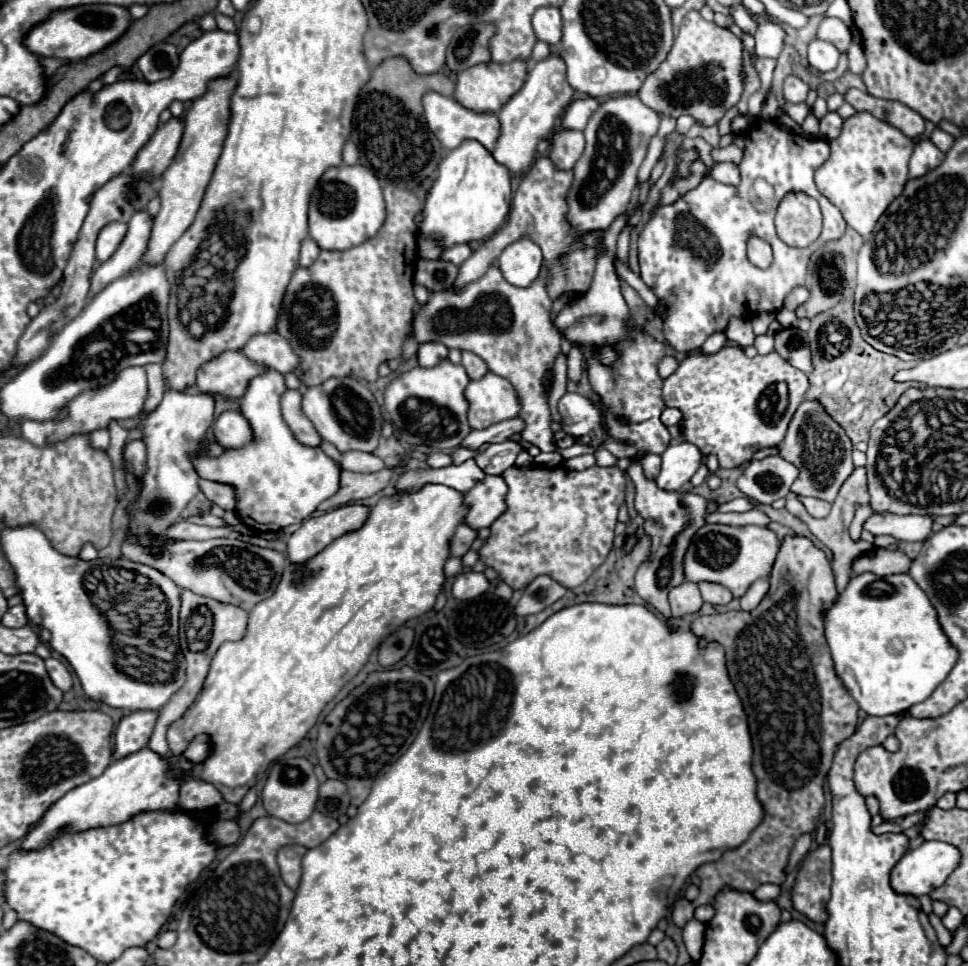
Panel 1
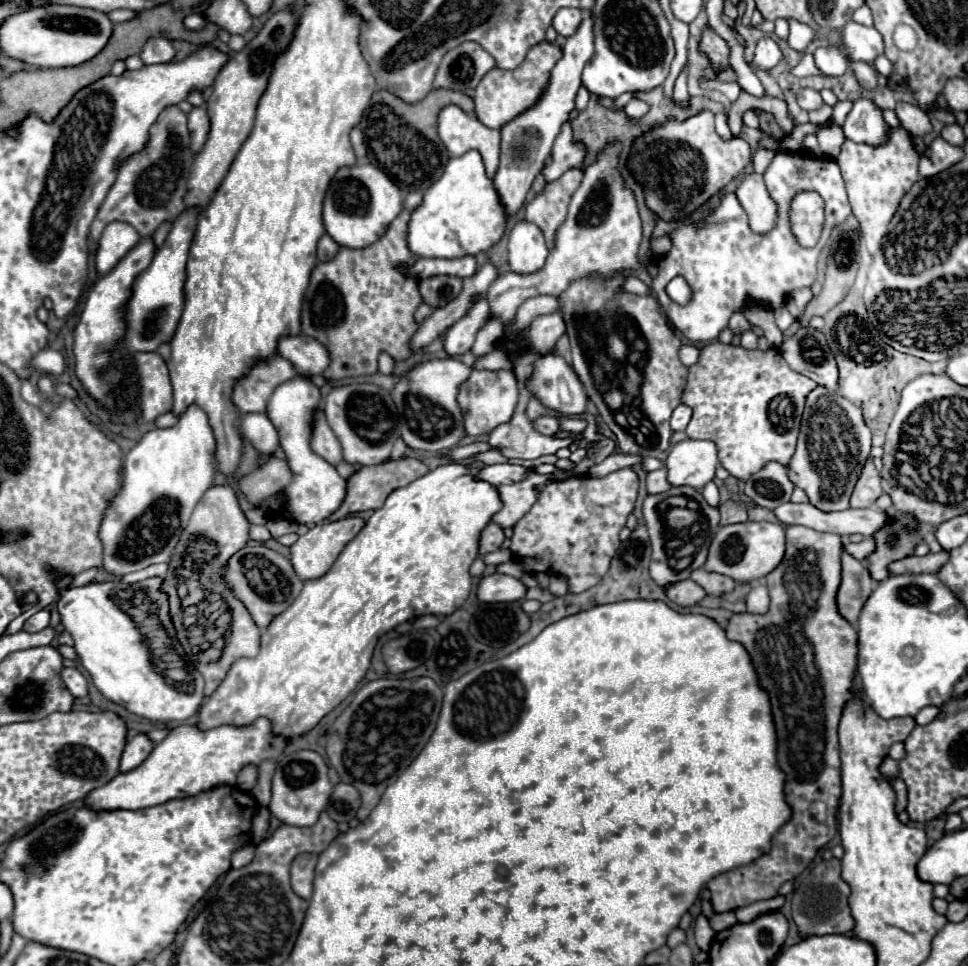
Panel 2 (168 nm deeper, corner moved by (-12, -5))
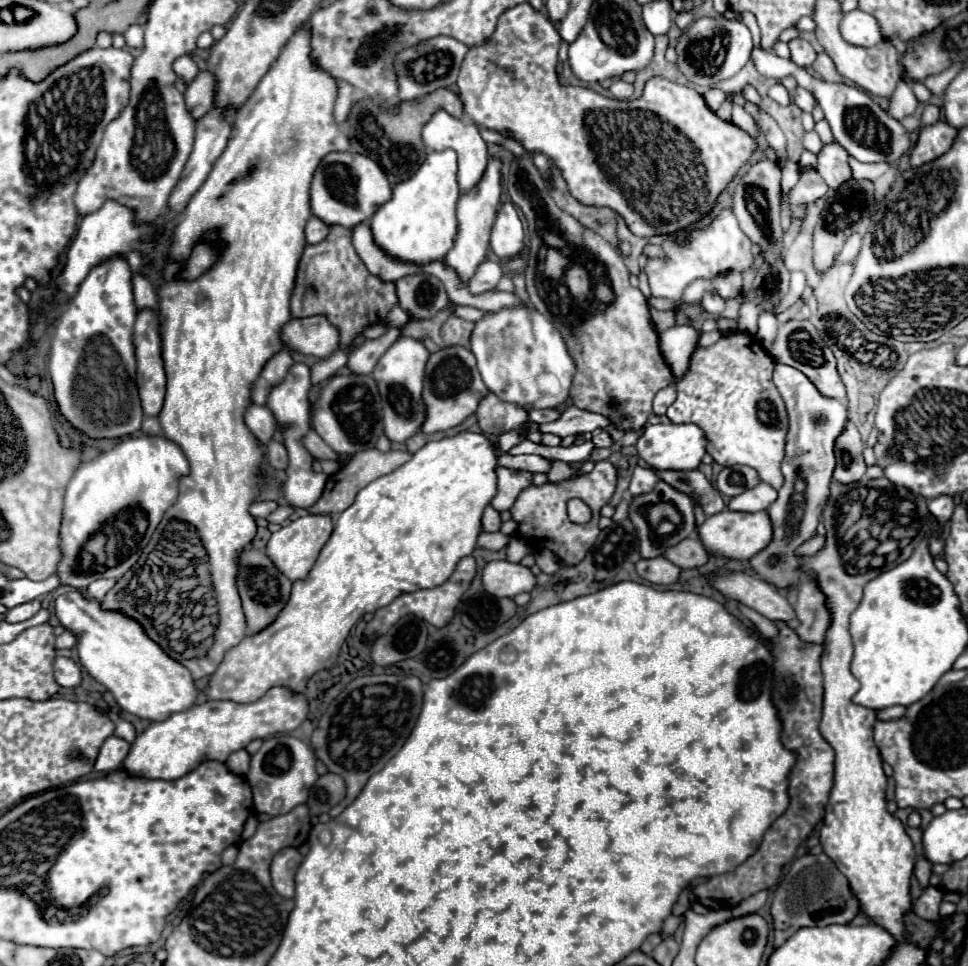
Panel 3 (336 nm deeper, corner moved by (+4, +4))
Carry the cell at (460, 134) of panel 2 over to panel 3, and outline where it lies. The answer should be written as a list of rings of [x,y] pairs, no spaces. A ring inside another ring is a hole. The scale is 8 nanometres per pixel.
[[[438,110],[422,128],[422,140],[428,150],[446,150],[452,148],[458,154],[458,184],[462,192],[468,192],[484,174],[488,162],[488,148],[480,136],[480,130],[474,122],[466,118],[454,118],[444,110]]]

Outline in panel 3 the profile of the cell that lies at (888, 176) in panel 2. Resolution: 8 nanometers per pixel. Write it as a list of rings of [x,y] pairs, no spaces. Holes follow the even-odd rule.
[[[838,142],[824,144],[818,154],[818,172],[832,190],[838,190],[848,180],[852,180],[852,168],[848,164],[850,154]]]

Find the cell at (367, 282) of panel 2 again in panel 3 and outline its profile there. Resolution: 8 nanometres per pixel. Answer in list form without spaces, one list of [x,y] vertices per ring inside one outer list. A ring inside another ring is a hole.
[[[332,226],[326,240],[314,246],[306,246],[300,258],[296,284],[290,298],[292,318],[326,316],[340,332],[340,350],[352,352],[354,340],[364,328],[376,324],[388,324],[388,312],[398,304],[396,284],[384,282],[372,276],[352,246],[352,232],[340,226]]]

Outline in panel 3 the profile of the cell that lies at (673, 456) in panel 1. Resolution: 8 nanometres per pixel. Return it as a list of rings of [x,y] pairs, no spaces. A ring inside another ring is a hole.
[[[652,424],[644,428],[636,450],[654,470],[696,470],[706,454],[706,436],[696,424]]]

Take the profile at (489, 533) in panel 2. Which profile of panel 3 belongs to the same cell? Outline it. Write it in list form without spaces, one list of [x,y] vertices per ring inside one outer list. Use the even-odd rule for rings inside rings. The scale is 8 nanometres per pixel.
[[[488,506],[482,516],[482,532],[498,532],[500,530],[500,514]]]

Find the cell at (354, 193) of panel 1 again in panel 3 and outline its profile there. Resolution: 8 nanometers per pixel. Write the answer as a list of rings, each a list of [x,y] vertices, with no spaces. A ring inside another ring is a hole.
[[[330,152],[322,158],[318,170],[314,172],[312,188],[310,188],[310,208],[312,214],[318,216],[328,226],[344,226],[352,230],[360,222],[372,218],[372,214],[388,202],[392,196],[392,188],[380,172],[380,166],[368,156],[352,154],[352,152]]]

